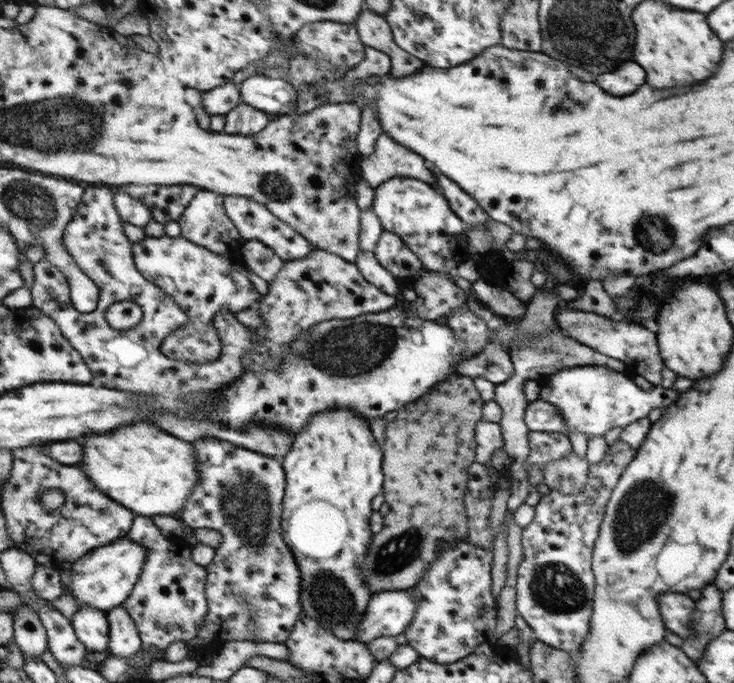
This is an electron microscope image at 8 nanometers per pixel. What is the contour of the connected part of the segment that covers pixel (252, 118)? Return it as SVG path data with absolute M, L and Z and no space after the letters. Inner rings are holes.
M241 103L227 117L225 132L233 135L255 135L262 133L273 119L272 114L255 108L247 103Z

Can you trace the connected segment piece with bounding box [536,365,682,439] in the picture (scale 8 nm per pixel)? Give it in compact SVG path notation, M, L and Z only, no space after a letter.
M582 365L568 367L560 372L554 372L548 376L542 375L536 381L540 385L540 396L544 402L553 404L559 413L563 416L565 422L565 432L583 432L583 435L590 439L594 436L605 436L613 428L619 426L628 426L641 418L648 416L653 408L666 408L674 405L675 400L679 397L678 392L673 388L662 388L656 386L652 390L642 390L632 380L630 373L620 373L605 366Z

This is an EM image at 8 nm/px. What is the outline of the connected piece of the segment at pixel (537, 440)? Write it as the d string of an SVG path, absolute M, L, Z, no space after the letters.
M529 431L528 439L530 454L525 460L525 468L544 468L545 464L553 460L568 457L571 452L569 437L561 432L532 432Z

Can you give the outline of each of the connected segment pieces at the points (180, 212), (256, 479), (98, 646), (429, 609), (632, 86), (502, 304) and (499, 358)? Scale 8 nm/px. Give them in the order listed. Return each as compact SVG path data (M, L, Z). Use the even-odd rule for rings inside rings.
M131 184L117 187L116 190L128 192L140 200L144 199L155 220L166 226L169 222L180 220L196 195L203 189L191 184L172 186Z
M202 440L196 442L196 448L200 452L201 481L189 496L180 516L180 519L193 529L211 528L223 536L223 541L217 548L215 561L207 566L210 578L207 594L211 600L211 614L199 634L199 637L207 642L197 652L196 658L213 656L214 659L223 653L226 643L230 641L261 640L264 643L287 643L305 612L303 570L295 550L287 543L283 529L288 486L284 463L255 451L247 451L246 448L236 446L228 440L222 440L222 444L226 446L226 452L206 452L206 446L202 450Z
M84 606L73 615L79 637L90 651L106 651L111 643L110 611Z
M463 538L463 541L458 541L456 544L448 545L444 544L442 546L442 553L439 554L439 557L436 557L436 560L431 564L430 569L424 573L424 576L419 580L419 584L412 587L412 596L417 602L415 616L412 617L410 622L410 627L406 630L406 640L408 645L410 645L417 653L419 658L425 658L426 660L431 660L432 662L438 662L444 665L452 665L455 662L463 660L464 657L467 657L469 654L475 652L475 649L478 646L484 644L488 640L488 634L490 634L490 622L496 620L496 616L492 616L492 620L486 620L482 622L482 610L488 608L492 614L496 614L496 602L492 598L492 580L490 580L490 566L492 566L492 552L490 549L485 549L484 547L476 546L470 539Z
M624 62L624 66L618 66L612 72L595 76L594 80L600 81L604 91L612 90L612 94L628 96L646 82L646 74L642 66L638 66L636 62Z
M484 277L472 283L472 292L482 306L497 316L520 320L525 317L526 302L522 302L502 286L494 285Z
M488 344L477 355L458 363L457 365L456 373L458 373L458 375L466 375L472 378L484 378L484 380L488 380L494 385L500 385L508 381L508 379L514 375L514 366L510 354L504 352L504 350L500 350L498 345L494 344Z

